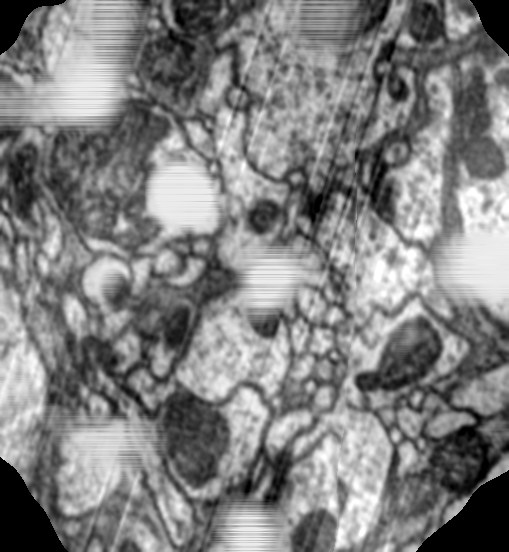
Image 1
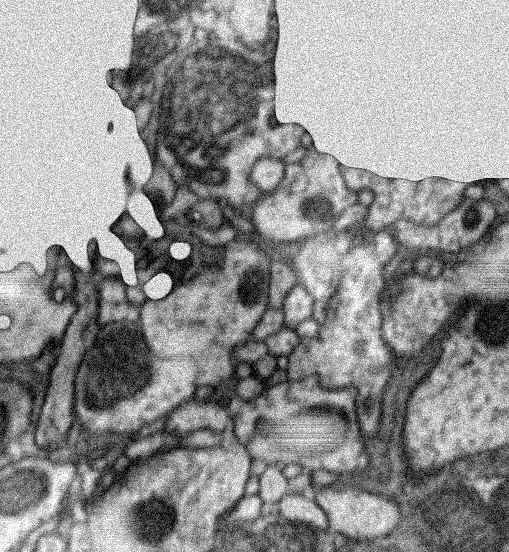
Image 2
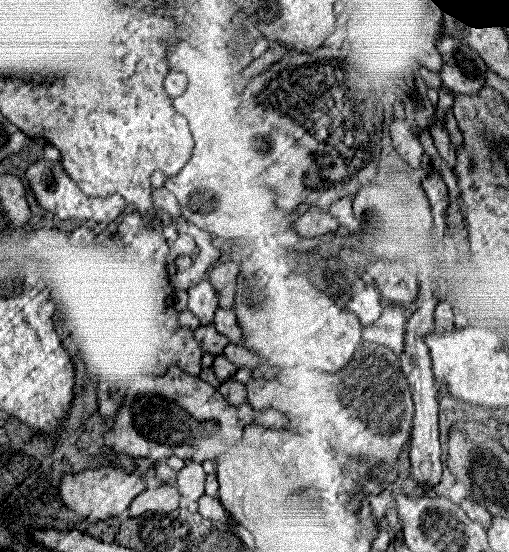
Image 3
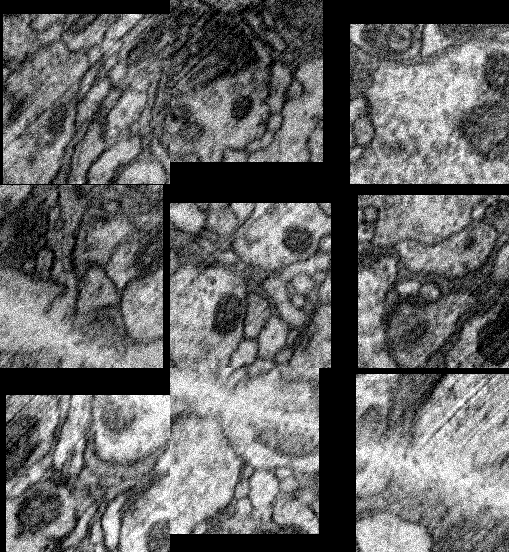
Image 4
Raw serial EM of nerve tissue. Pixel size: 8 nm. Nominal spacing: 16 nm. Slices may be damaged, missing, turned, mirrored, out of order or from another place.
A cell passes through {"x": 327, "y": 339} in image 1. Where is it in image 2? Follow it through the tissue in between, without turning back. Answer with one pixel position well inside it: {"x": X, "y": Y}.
{"x": 286, "y": 341}

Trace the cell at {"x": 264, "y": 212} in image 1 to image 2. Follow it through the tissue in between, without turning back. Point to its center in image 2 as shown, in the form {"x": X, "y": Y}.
{"x": 312, "y": 195}

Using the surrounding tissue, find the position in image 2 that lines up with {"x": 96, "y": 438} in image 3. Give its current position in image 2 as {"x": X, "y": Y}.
{"x": 374, "y": 462}

